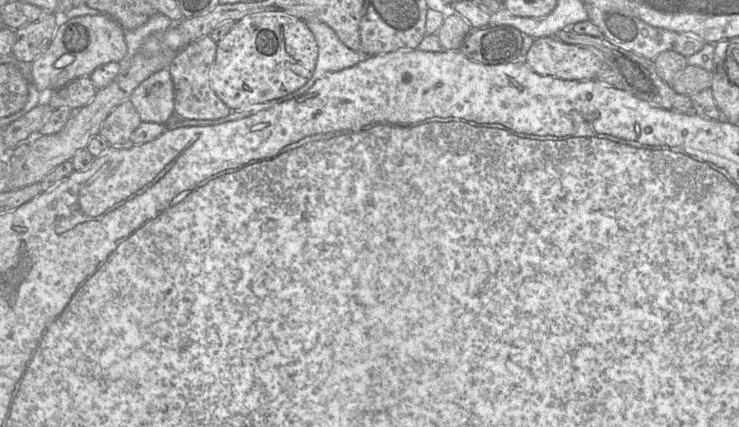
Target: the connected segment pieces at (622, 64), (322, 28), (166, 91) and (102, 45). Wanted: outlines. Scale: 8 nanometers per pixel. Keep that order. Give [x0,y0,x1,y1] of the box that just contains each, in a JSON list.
[[555,29,721,119],[285,20,363,100],[131,69,178,125],[32,16,127,96]]

